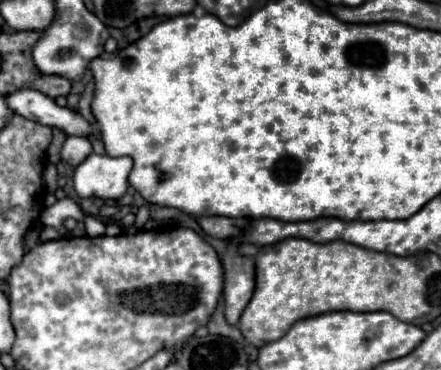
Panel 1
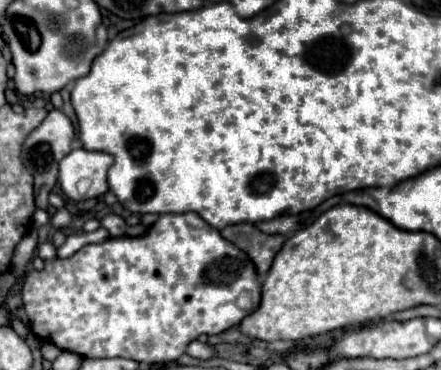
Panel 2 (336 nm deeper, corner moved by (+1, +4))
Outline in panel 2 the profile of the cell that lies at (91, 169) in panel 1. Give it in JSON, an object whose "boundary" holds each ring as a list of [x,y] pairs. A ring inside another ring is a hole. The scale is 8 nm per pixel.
{"boundary":[[[75,149],[59,163],[59,185],[73,201],[97,199],[107,193],[107,171],[113,157],[99,151]]]}

